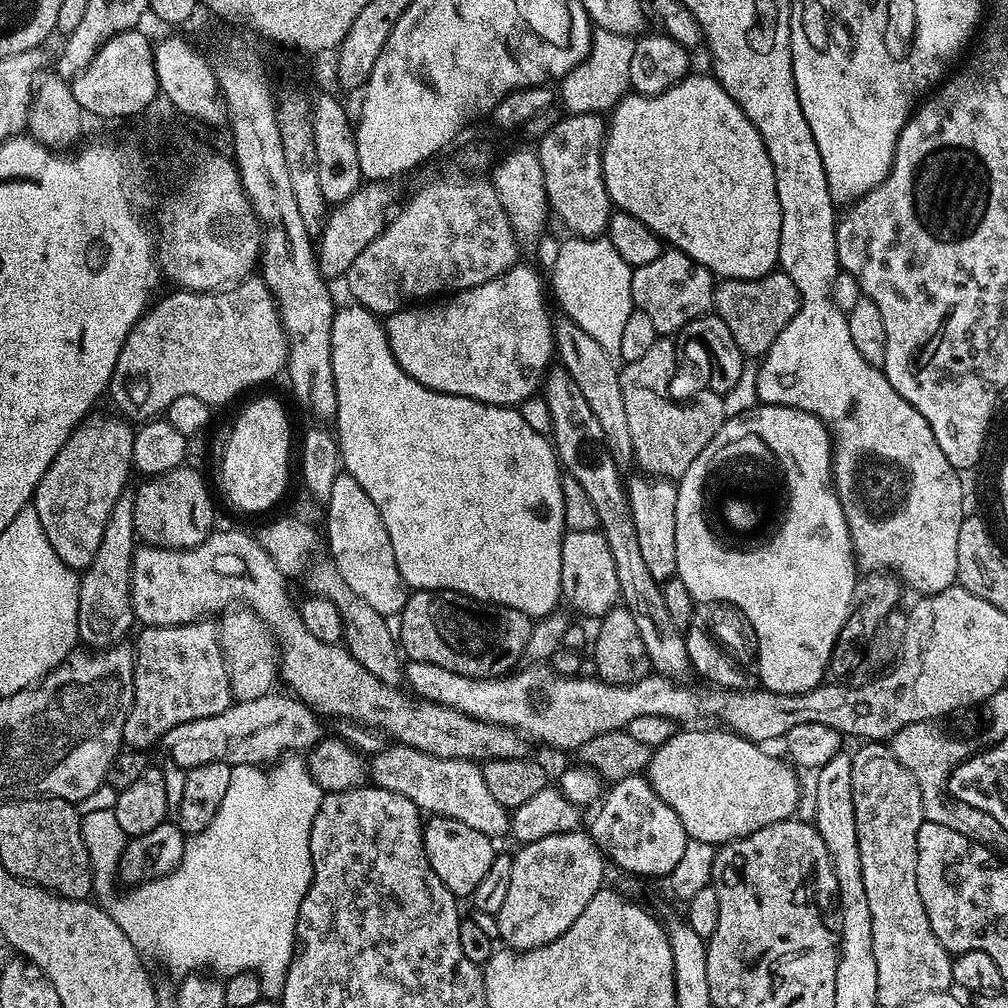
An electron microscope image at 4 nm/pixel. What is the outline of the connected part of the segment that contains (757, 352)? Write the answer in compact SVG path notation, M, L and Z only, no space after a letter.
M773 270L753 280L721 279L712 302L715 315L726 322L734 342L738 342L738 350L748 358L763 358L770 346L774 346L778 334L786 330L790 318L794 318L800 309L798 286L794 286L794 282L790 282L782 270Z

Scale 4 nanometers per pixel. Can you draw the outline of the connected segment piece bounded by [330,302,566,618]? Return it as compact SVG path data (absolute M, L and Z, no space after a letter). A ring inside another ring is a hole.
M355 302L349 303L349 305L349 308L343 308L343 306L337 307L336 317L330 330L330 358L334 366L334 390L336 391L336 414L334 417L334 425L336 424L336 428L334 427L334 435L336 443L340 445L340 459L342 461L343 471L347 475L352 476L354 482L358 482L358 486L362 486L362 490L366 490L366 494L370 494L374 506L378 506L378 514L382 514L382 522L386 526L386 534L390 534L390 546L394 546L394 562L398 562L398 574L402 574L404 583L412 590L460 592L464 596L469 596L475 600L483 600L486 604L501 604L507 608L513 608L522 614L526 614L529 618L539 618L557 611L558 605L562 600L560 595L560 583L562 582L562 542L564 541L566 529L564 527L564 515L562 514L562 482L560 481L562 469L557 461L556 450L551 439L542 434L538 434L538 430L530 430L530 426L523 420L522 414L515 407L478 402L474 398L455 396L454 394L446 394L445 392L435 392L426 386L422 386L414 378L410 378L410 374L406 374L406 370L402 370L402 366L398 366L398 362L388 345L388 333L385 325L382 323L381 317L377 313L368 311L367 308L360 307Z

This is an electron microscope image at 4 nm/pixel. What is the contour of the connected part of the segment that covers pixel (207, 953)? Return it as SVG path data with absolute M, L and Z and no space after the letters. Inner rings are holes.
M289 754L269 768L272 768L269 772L263 772L263 767L254 764L235 765L218 814L214 814L206 830L187 837L180 865L170 874L129 887L125 896L112 896L112 887L118 884L120 855L126 843L115 811L111 807L85 811L80 818L80 829L92 867L93 893L97 897L100 895L101 901L109 899L106 903L108 916L118 922L118 930L130 938L141 957L165 964L180 978L197 970L207 970L224 978L250 972L258 977L260 991L265 997L279 998L284 992L292 958L298 952L298 910L312 881L310 826L314 826L314 814L320 809L322 793L309 774L303 755Z

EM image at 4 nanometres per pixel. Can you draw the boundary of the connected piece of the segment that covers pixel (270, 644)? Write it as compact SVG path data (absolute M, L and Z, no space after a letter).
M233 606L218 616L216 640L220 644L233 701L262 698L278 680L278 645L272 631L250 609Z

